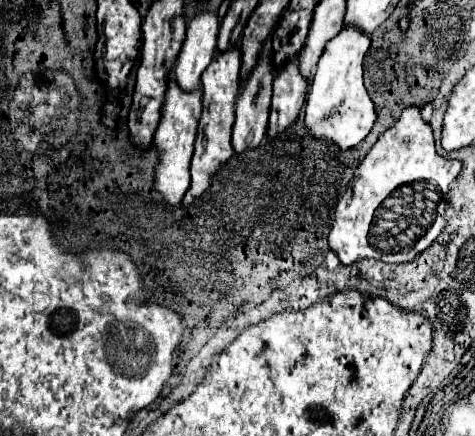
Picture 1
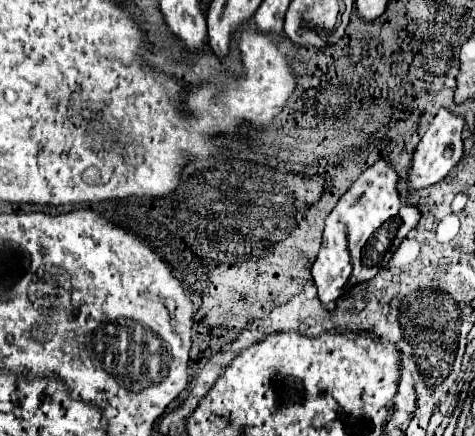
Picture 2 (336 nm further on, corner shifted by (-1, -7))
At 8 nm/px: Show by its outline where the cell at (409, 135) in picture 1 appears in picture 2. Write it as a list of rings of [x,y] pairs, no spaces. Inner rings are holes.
[[[378,160],[374,166],[362,172],[362,176],[348,188],[348,192],[338,200],[338,204],[326,218],[324,242],[312,266],[312,280],[318,290],[318,300],[322,308],[326,308],[328,312],[334,312],[338,298],[344,296],[354,286],[352,250],[356,250],[356,254],[362,252],[362,248],[366,246],[366,240],[370,240],[370,232],[376,232],[390,220],[398,220],[398,228],[392,240],[392,244],[398,244],[398,240],[402,240],[418,224],[420,210],[416,206],[402,204],[396,192],[396,184],[398,184],[398,176],[394,168],[386,160]]]

